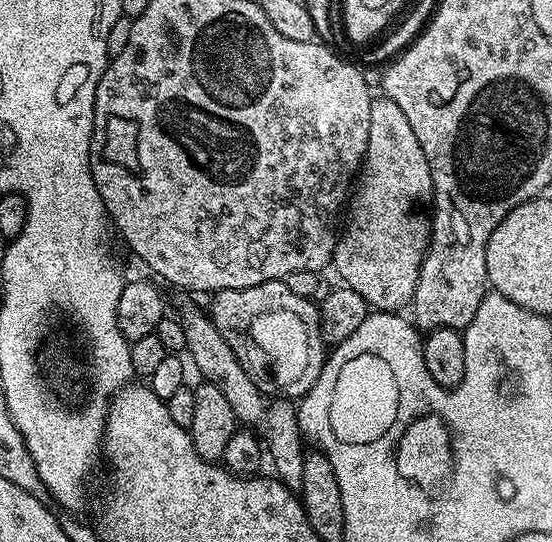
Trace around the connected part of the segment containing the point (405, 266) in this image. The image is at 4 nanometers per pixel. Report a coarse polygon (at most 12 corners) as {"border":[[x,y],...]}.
{"border":[[389,98],[333,256],[368,308],[414,300],[429,161]]}

